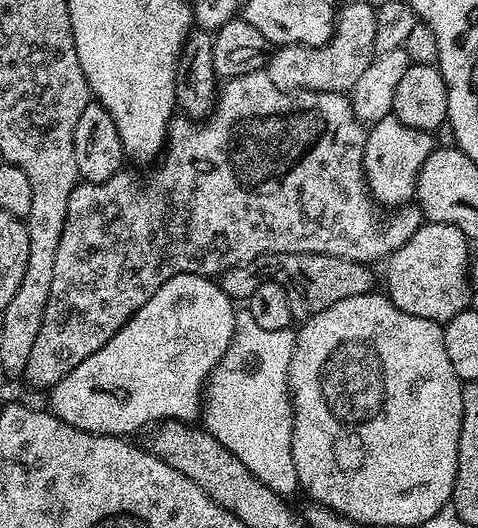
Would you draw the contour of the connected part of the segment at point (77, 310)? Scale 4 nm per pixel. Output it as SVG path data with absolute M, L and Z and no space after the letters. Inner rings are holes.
M264 70L232 76L221 85L216 96L216 107L201 122L185 114L178 114L170 121L170 129L166 132L164 158L157 161L156 166L146 177L138 172L123 170L108 182L88 184L79 182L72 190L72 198L68 202L68 218L64 226L64 234L60 238L60 250L56 250L56 271L52 274L52 294L48 298L48 306L44 310L44 322L40 322L40 334L36 334L36 342L32 345L32 355L28 357L28 366L24 373L34 388L49 390L56 387L70 373L88 358L88 354L96 354L112 334L116 334L164 286L168 278L176 278L176 274L196 274L211 278L221 277L229 268L241 268L254 261L258 256L276 252L311 252L335 256L345 260L353 260L356 264L373 265L373 260L385 261L390 253L395 252L424 223L422 209L417 206L403 206L393 213L391 220L382 220L379 205L366 186L366 172L362 169L364 146L366 145L367 125L356 118L349 99L340 92L285 92L280 90L268 78Z

